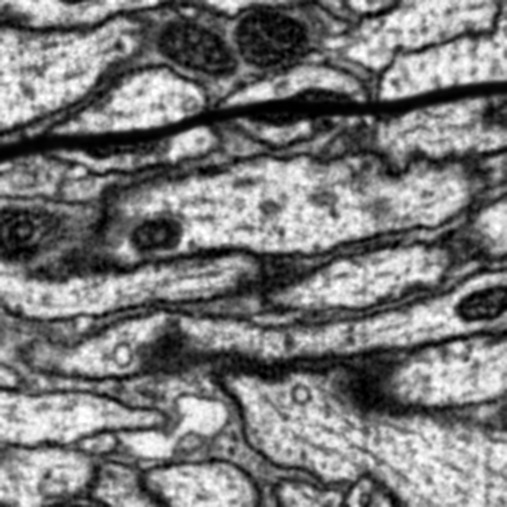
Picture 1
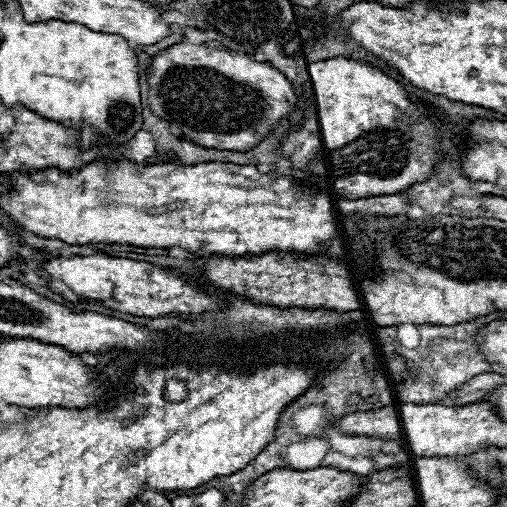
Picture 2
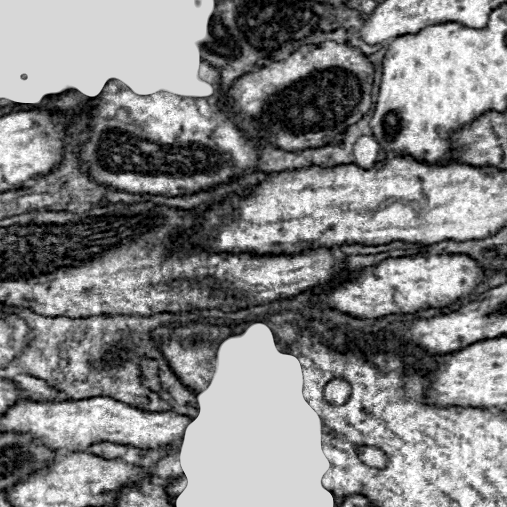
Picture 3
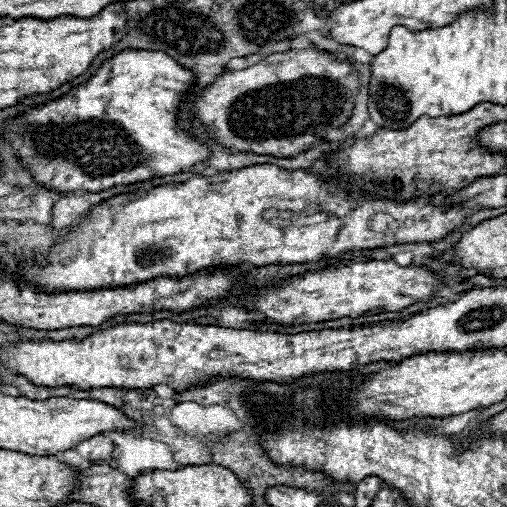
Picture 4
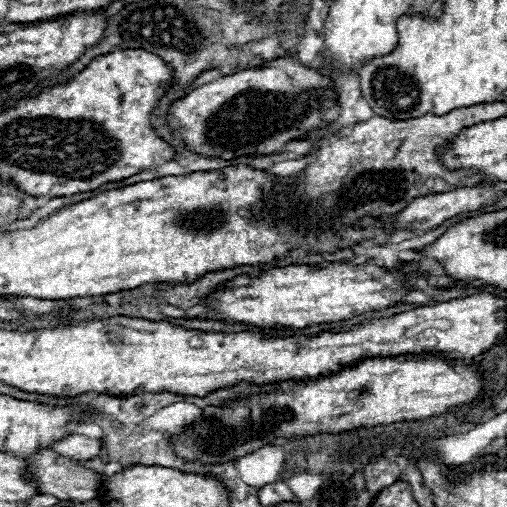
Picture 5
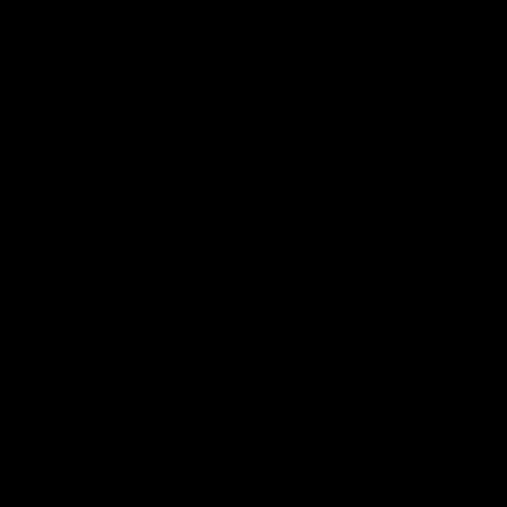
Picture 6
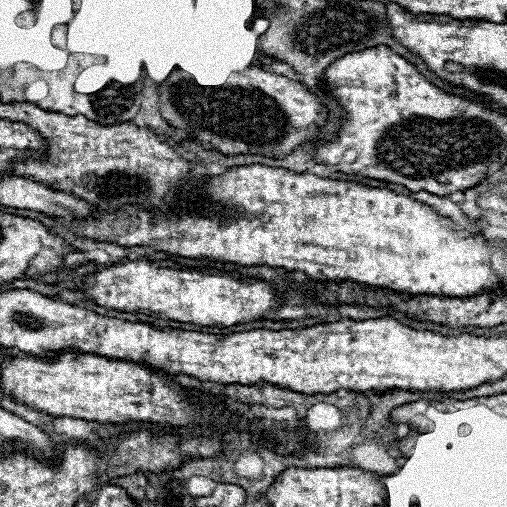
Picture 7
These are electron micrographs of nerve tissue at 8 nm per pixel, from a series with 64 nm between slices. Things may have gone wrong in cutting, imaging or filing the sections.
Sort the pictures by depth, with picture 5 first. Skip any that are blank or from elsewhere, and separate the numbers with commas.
5, 7, 4, 1, 2, 3

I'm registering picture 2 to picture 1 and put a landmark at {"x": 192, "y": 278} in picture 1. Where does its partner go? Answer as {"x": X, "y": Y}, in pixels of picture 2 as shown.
{"x": 327, "y": 286}

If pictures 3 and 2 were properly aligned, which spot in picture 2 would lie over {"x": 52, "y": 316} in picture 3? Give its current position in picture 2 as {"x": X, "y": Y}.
{"x": 438, "y": 321}

